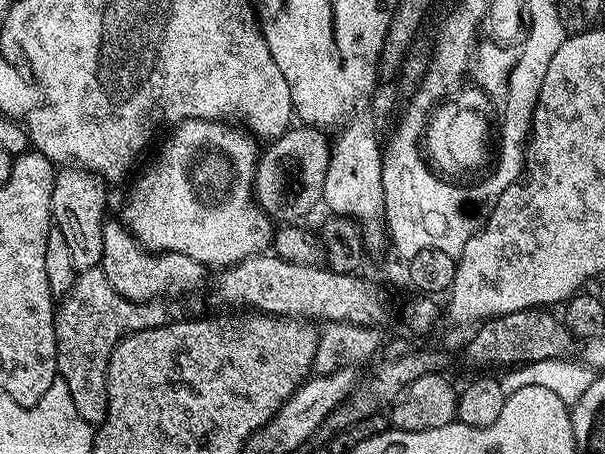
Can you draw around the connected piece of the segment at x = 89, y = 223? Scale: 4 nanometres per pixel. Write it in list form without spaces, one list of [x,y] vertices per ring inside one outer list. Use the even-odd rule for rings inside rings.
[[[77,166],[59,167],[54,177],[50,214],[53,223],[64,234],[64,242],[68,242],[72,266],[78,273],[92,270],[102,263],[102,226],[108,219],[105,187],[101,175]]]

